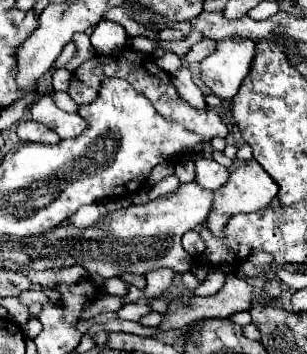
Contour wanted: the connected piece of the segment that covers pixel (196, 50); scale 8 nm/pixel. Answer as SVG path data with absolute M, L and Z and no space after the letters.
M201 39L199 43L195 43L185 55L183 55L183 61L187 63L187 65L191 65L191 63L199 63L201 59L205 59L207 55L211 55L213 51L215 51L215 41L213 39Z

